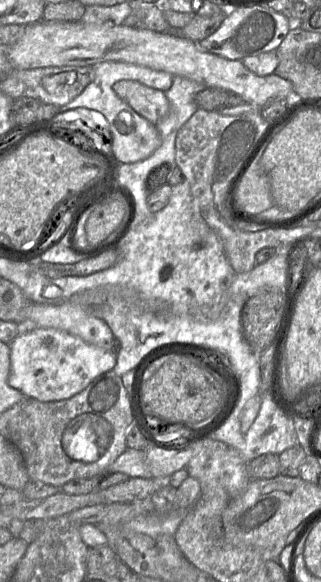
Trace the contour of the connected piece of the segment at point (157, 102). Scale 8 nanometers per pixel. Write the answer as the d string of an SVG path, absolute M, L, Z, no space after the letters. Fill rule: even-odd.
M120 80L113 85L113 90L133 110L155 125L169 113L170 104L163 91L134 80Z

